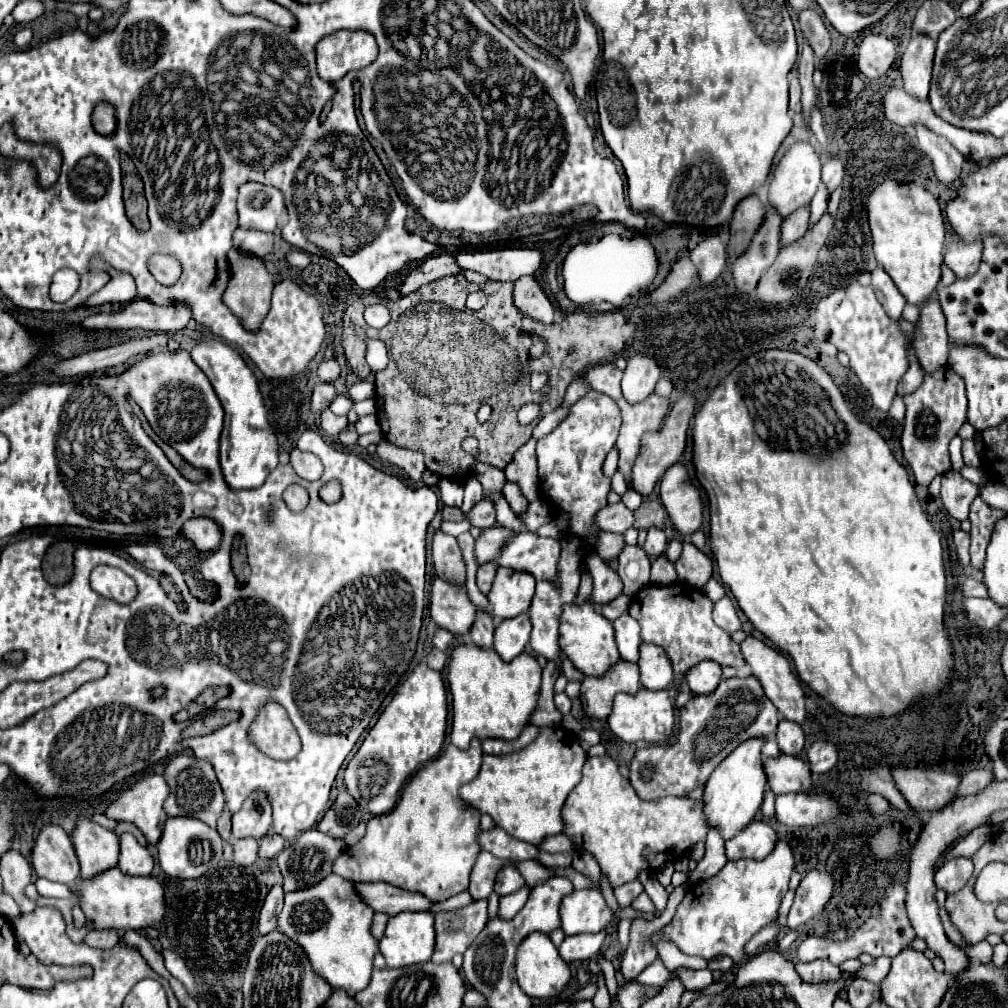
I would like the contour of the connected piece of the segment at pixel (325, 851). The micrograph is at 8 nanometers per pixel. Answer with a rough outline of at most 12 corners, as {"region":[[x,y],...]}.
{"region":[[300,833],[276,857],[284,891],[308,889],[332,873],[344,839]]}

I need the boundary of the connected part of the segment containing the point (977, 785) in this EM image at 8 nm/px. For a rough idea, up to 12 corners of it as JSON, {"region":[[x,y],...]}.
{"region":[[988,769],[964,773],[956,797],[976,795],[990,783]]}

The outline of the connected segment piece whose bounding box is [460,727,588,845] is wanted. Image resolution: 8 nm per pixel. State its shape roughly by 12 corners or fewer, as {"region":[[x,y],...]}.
{"region":[[562,727],[482,757],[466,803],[508,835],[564,831],[586,751]]}

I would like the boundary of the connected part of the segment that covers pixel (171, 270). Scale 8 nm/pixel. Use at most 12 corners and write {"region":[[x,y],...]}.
{"region":[[152,255],[150,273],[162,285],[174,285],[182,265],[170,255]]}

